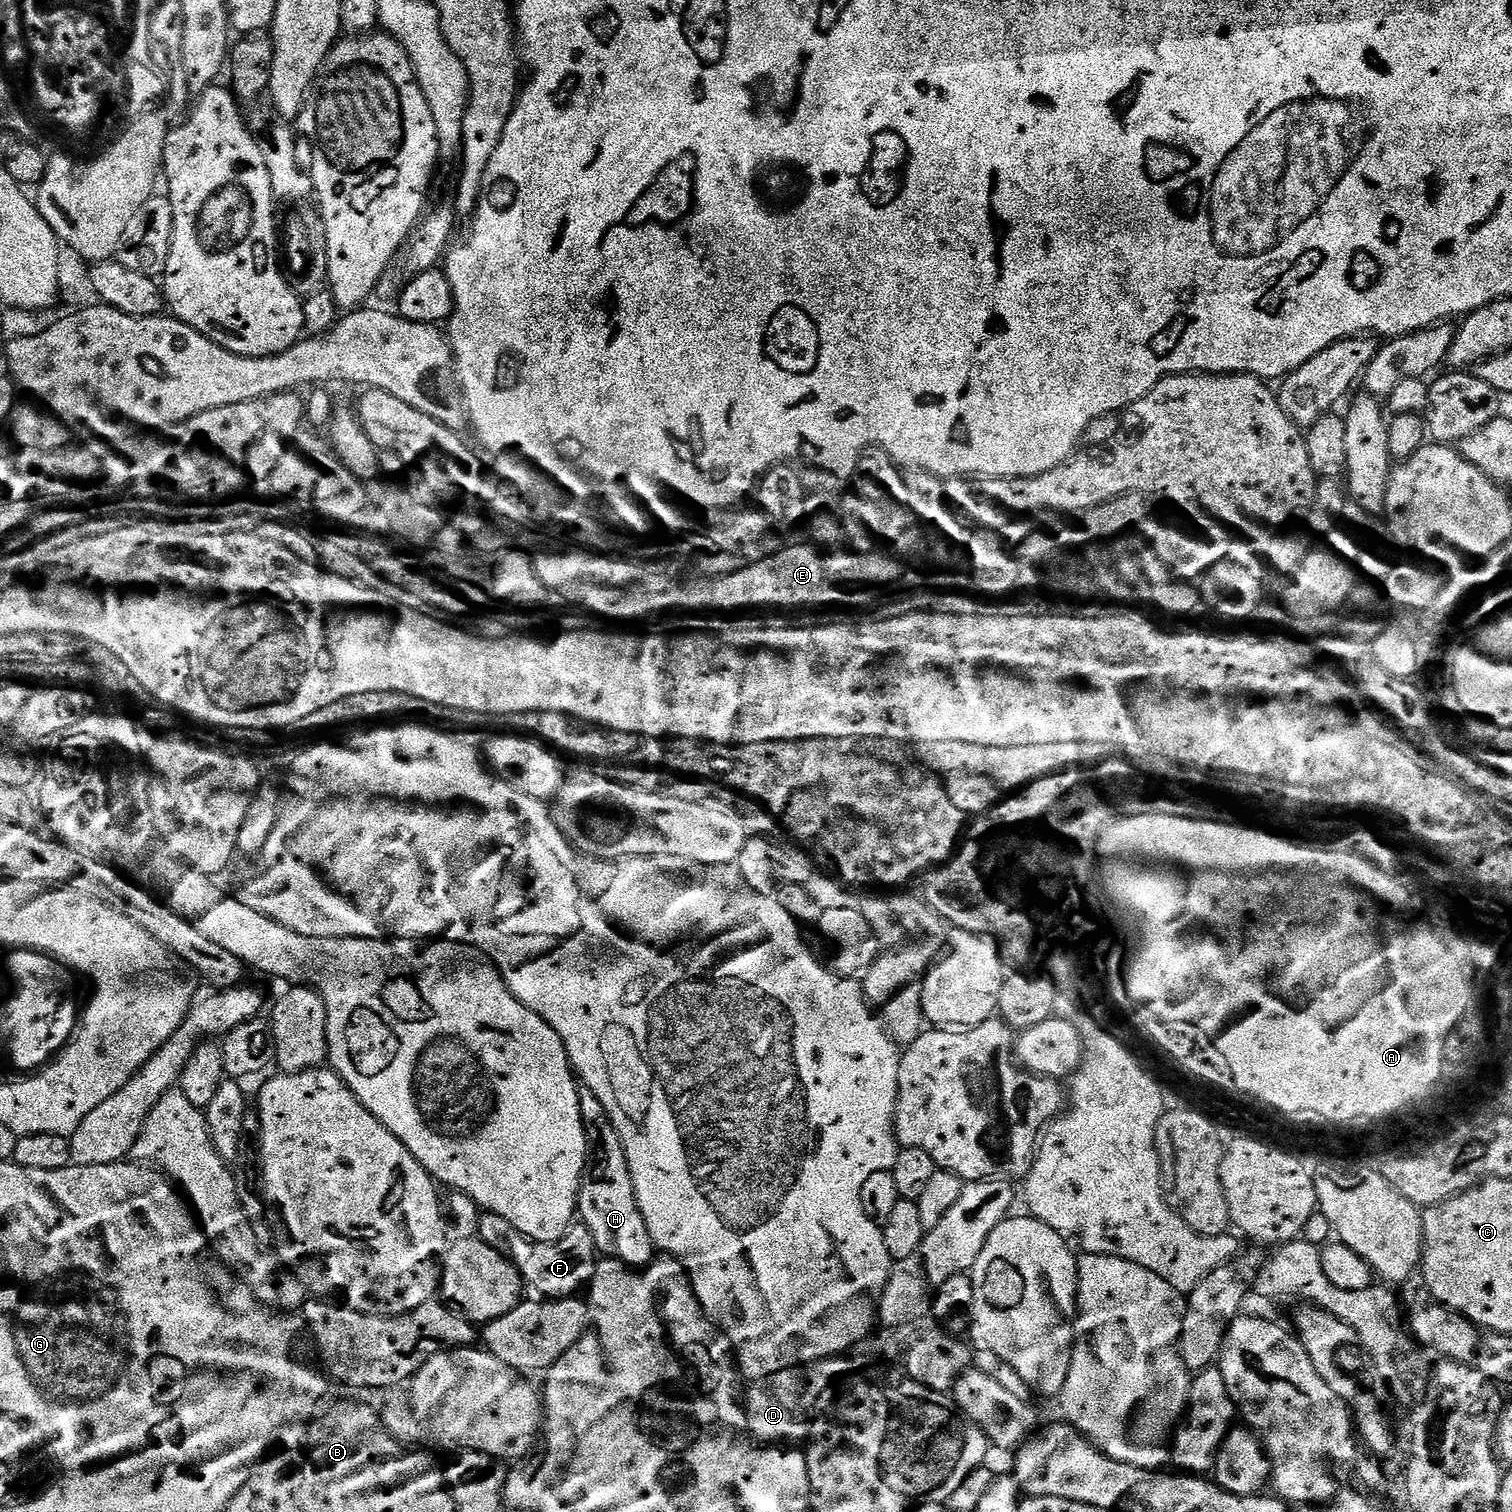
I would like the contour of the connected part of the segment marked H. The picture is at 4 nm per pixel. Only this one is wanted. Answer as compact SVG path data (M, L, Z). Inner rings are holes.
M580 1088L578 1110L582 1110L582 1126L588 1143L588 1160L584 1163L584 1177L580 1179L580 1193L576 1199L579 1223L590 1230L601 1257L620 1260L637 1270L647 1268L658 1249L650 1238L650 1230L646 1230L642 1210L638 1210L624 1143L606 1114L606 1106L598 1102L594 1090Z

